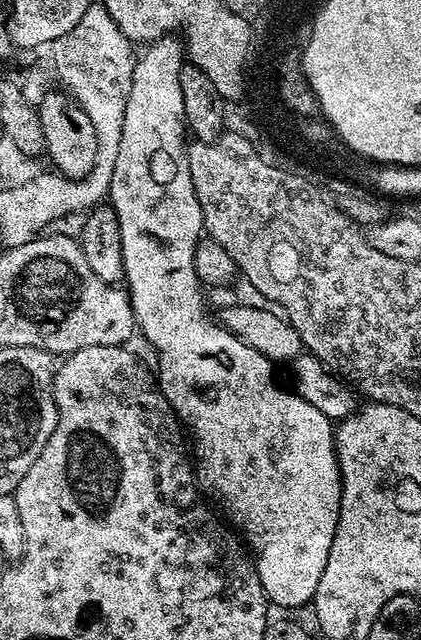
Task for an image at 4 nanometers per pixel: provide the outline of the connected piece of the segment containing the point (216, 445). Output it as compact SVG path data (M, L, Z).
M167 35L160 40L151 42L141 50L140 56L134 62L132 75L132 91L128 95L128 107L124 111L124 135L120 135L120 155L116 155L116 171L112 171L109 204L116 211L120 223L120 243L122 244L122 262L124 263L124 285L130 295L130 306L134 312L134 323L137 332L146 336L146 341L158 352L158 369L156 377L160 382L162 393L168 403L178 414L181 424L187 430L194 432L194 441L198 444L196 453L196 480L207 494L211 493L222 504L221 512L240 530L241 536L254 544L253 556L256 558L256 568L260 575L260 583L266 592L267 602L271 606L279 605L282 609L298 609L301 605L309 606L314 599L316 583L320 583L320 575L324 571L324 563L328 563L328 551L332 547L332 539L336 535L336 523L340 515L340 499L342 498L342 476L338 466L338 456L334 450L335 426L323 413L316 411L312 403L308 403L297 392L289 388L281 389L274 378L275 362L268 360L256 347L248 347L239 337L230 333L217 320L206 314L206 301L202 298L204 286L198 280L194 266L194 252L199 237L203 236L204 226L200 203L196 199L194 180L190 164L186 159L188 148L186 133L188 118L184 107L184 95L180 91L180 71L184 67L184 45L181 40L173 41L173 36Z

